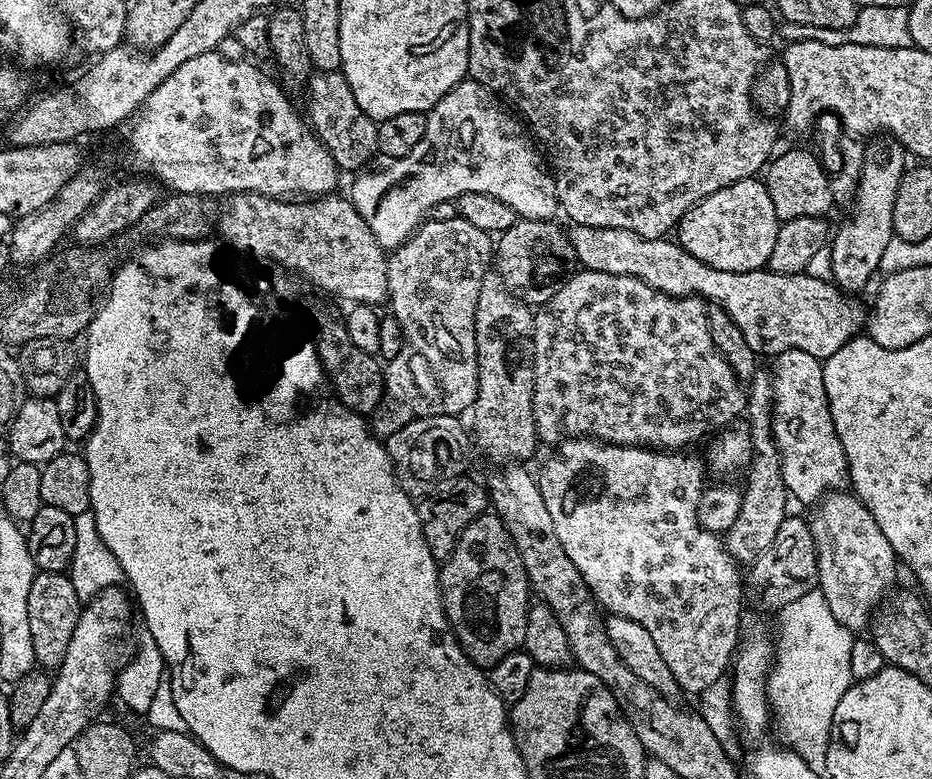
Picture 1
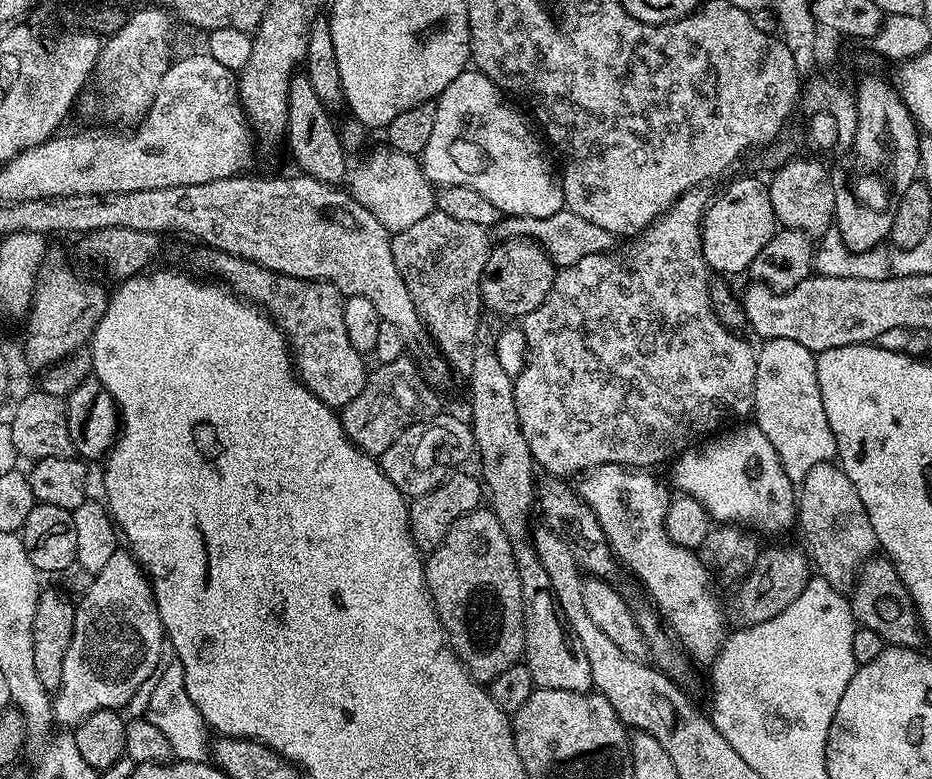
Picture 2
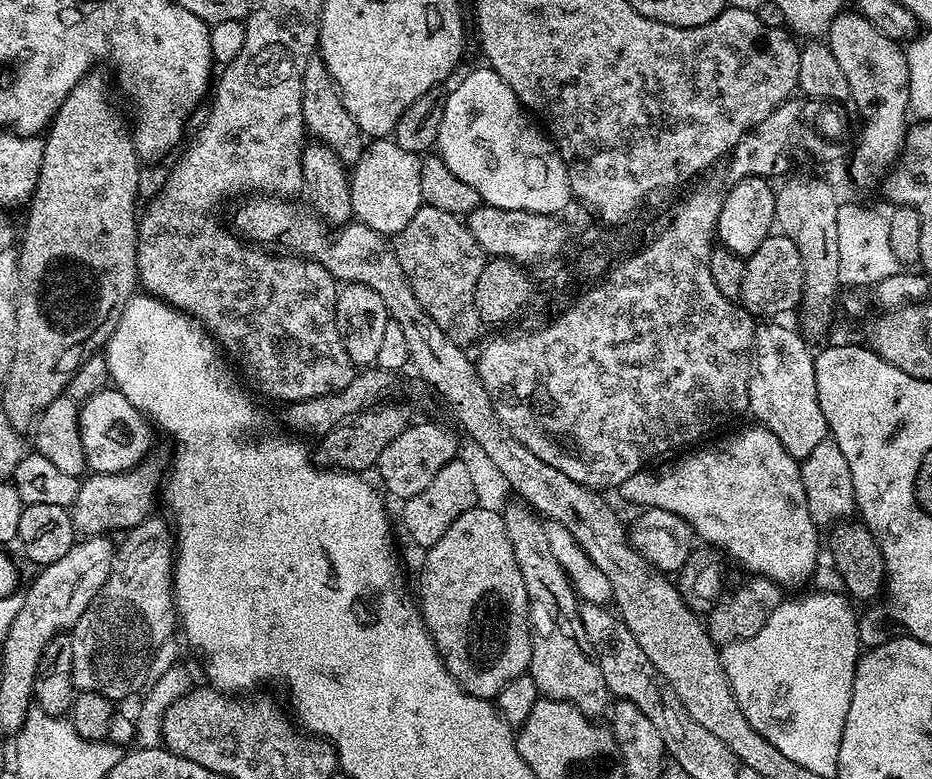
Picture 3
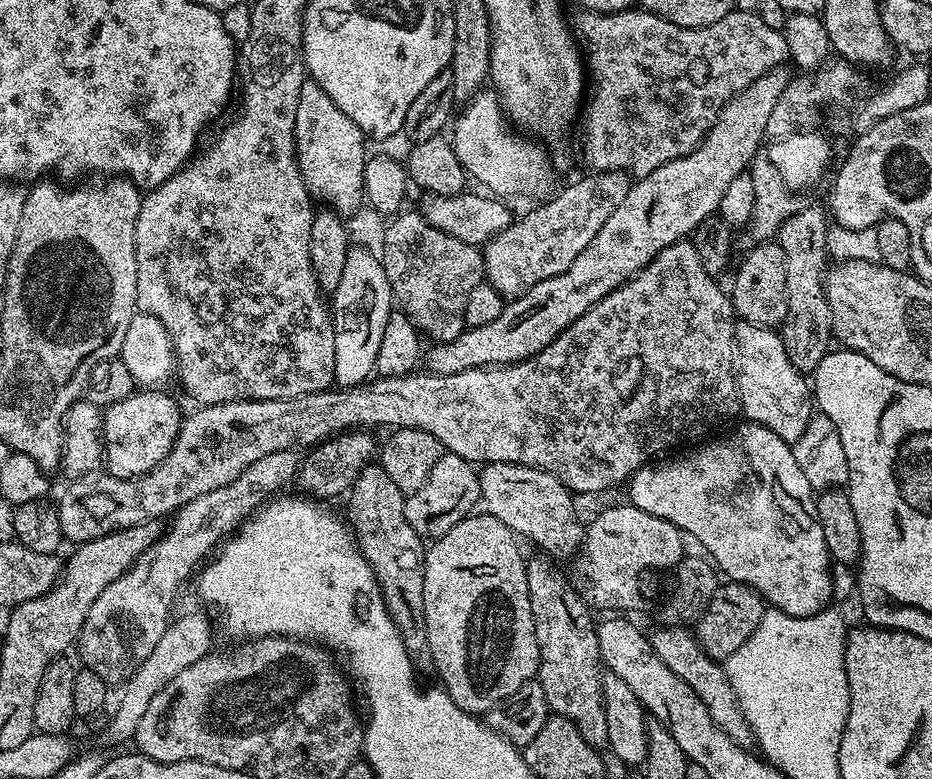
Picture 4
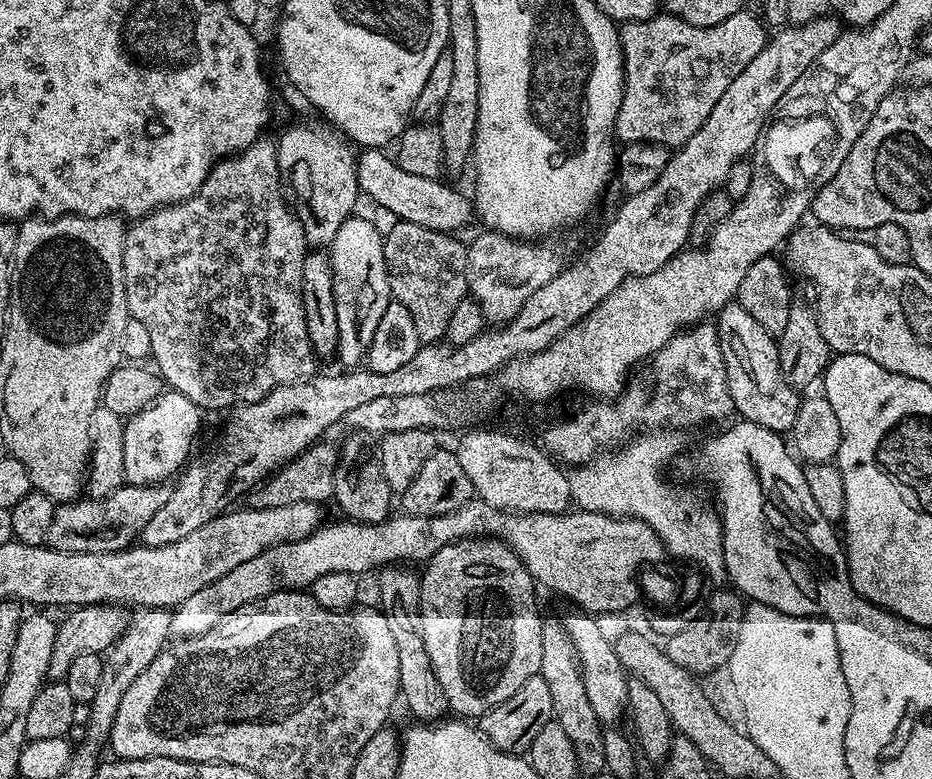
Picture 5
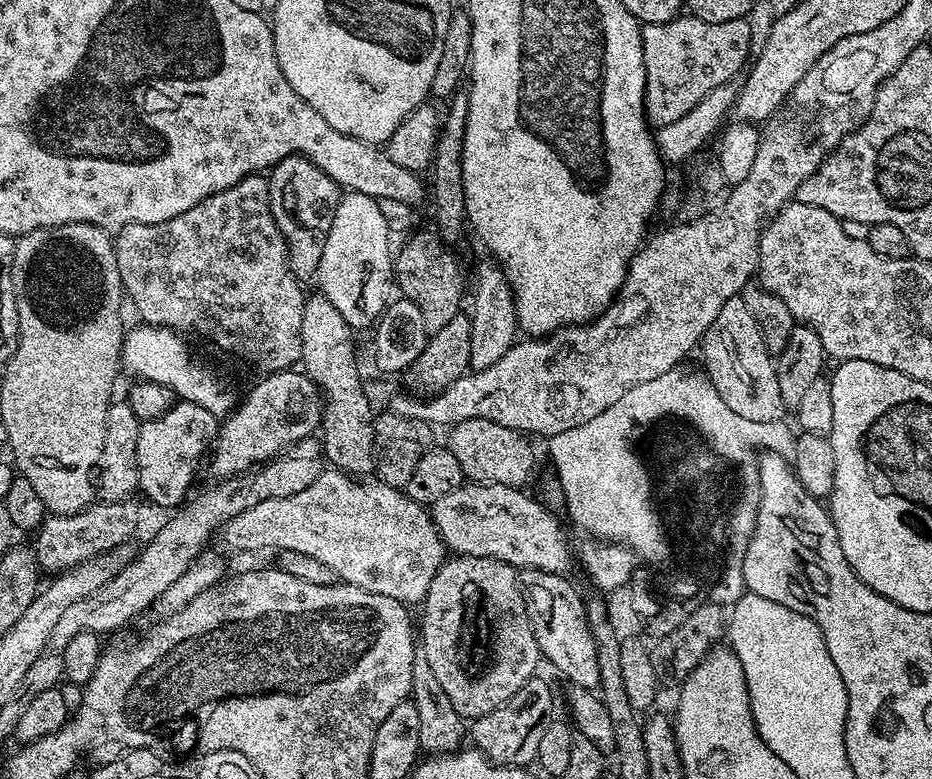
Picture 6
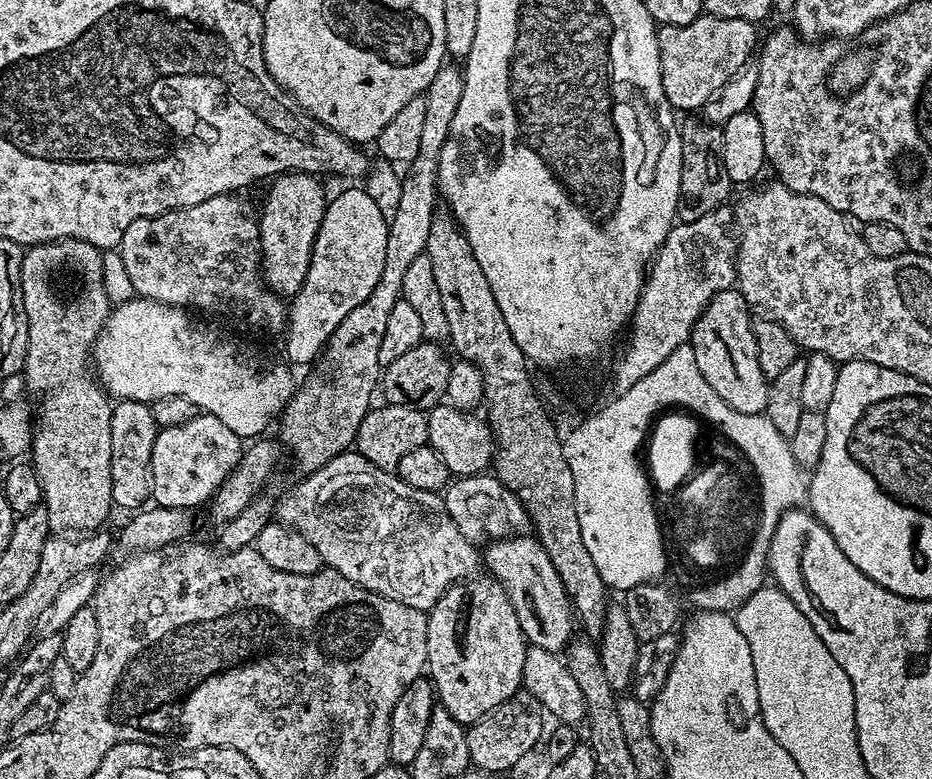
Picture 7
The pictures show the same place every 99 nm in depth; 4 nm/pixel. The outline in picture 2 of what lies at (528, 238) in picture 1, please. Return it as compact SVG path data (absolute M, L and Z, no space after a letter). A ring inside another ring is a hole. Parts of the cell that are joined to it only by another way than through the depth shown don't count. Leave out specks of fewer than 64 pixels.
M508 238L500 243L504 244L497 248L495 245L486 258L480 279L480 299L487 311L495 312L501 318L522 318L546 302L546 294L550 294L550 286L554 286L558 269L548 253L532 240Z

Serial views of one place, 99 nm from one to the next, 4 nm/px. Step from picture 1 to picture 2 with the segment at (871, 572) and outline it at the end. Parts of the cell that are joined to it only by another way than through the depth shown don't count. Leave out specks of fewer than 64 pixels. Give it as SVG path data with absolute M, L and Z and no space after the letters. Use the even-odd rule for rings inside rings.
M829 462L814 466L810 474L798 484L798 529L804 535L807 555L818 571L819 579L830 582L830 586L848 590L856 583L861 568L877 555L878 545L874 526L870 526L870 514L866 514L866 506L862 506L862 498L858 498L858 490L854 490L854 482L846 478L844 469L839 463Z

